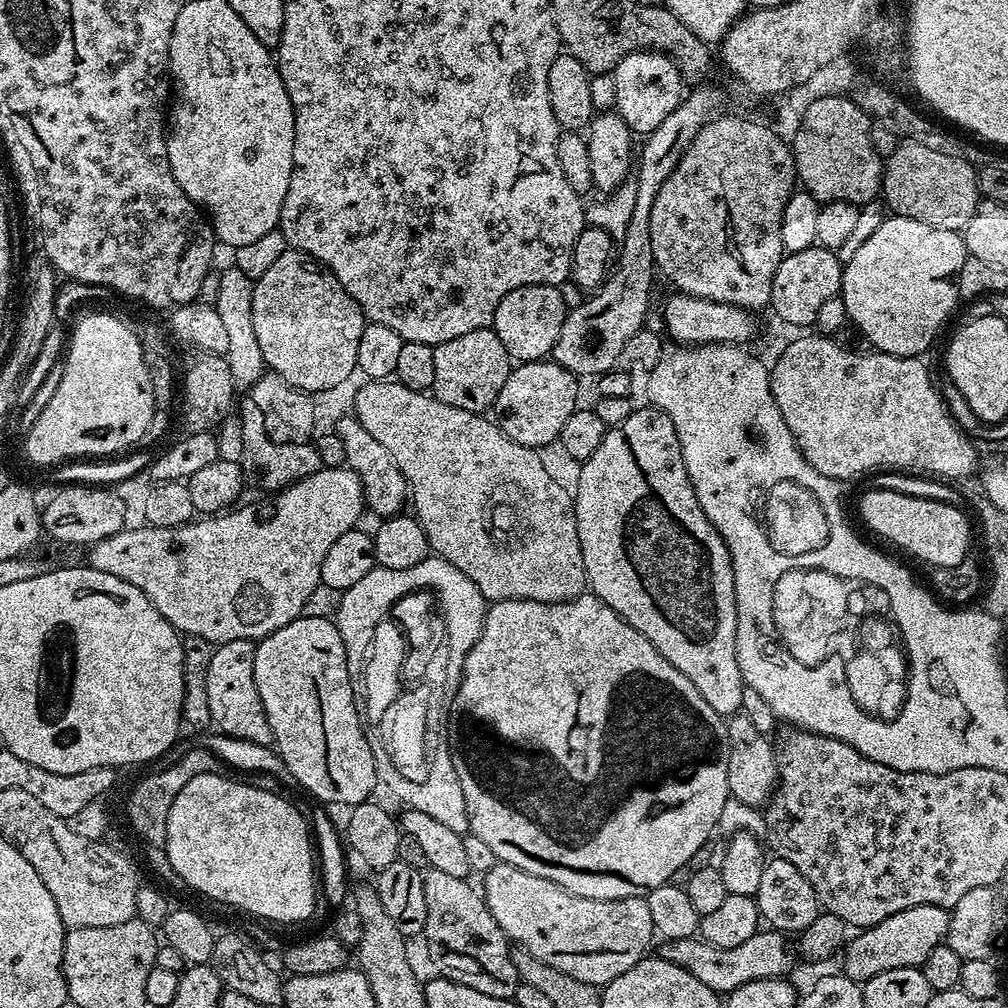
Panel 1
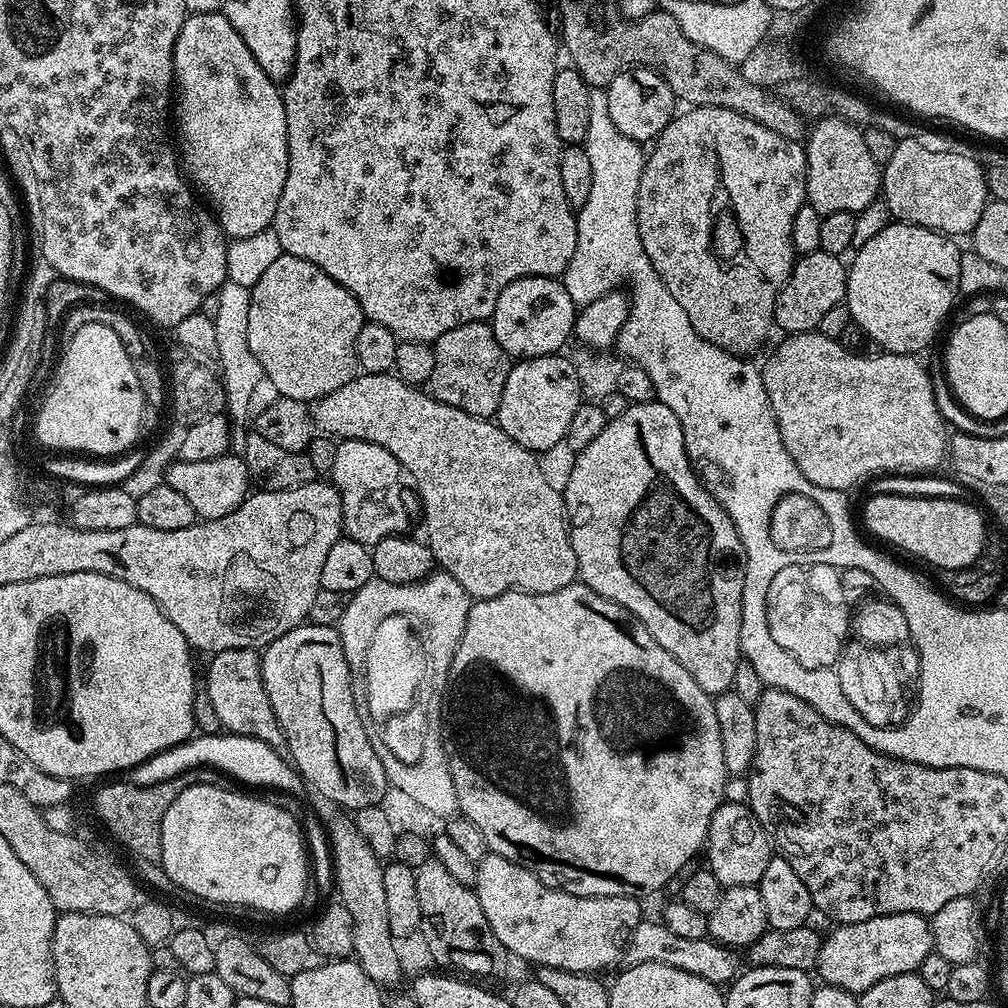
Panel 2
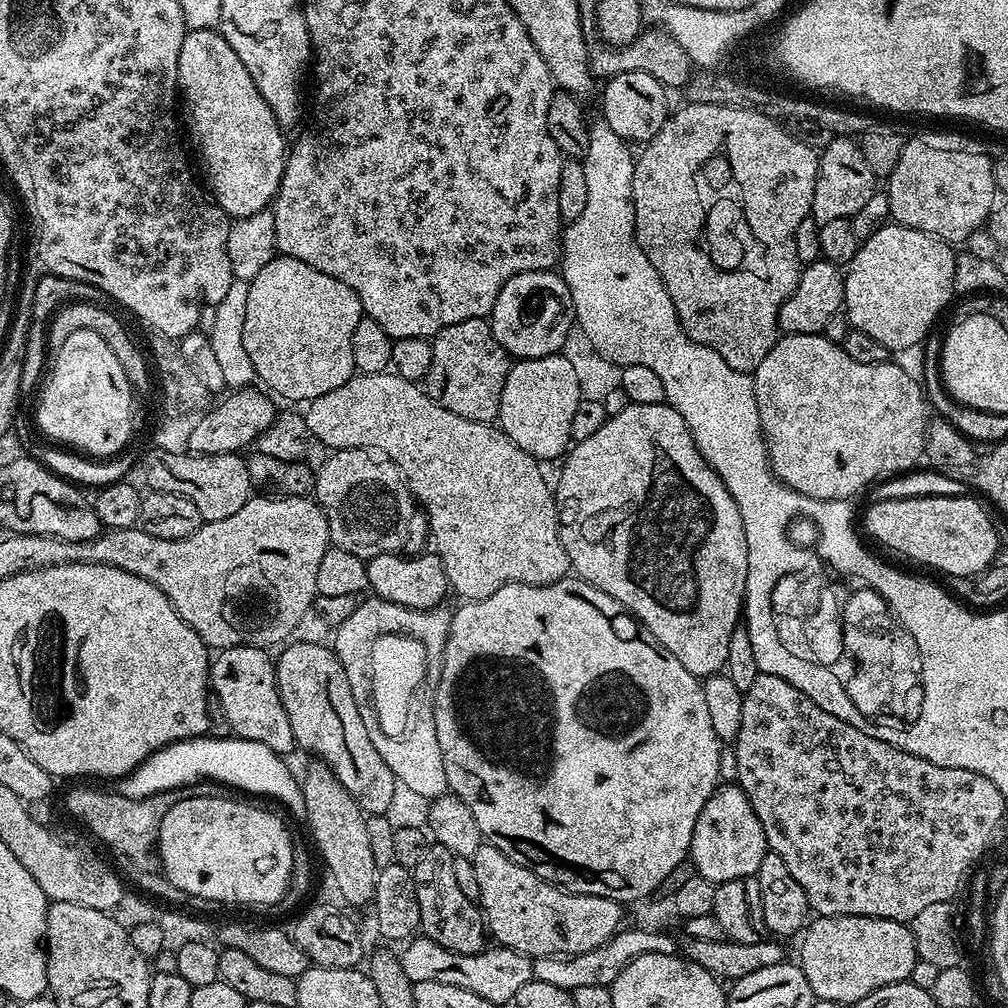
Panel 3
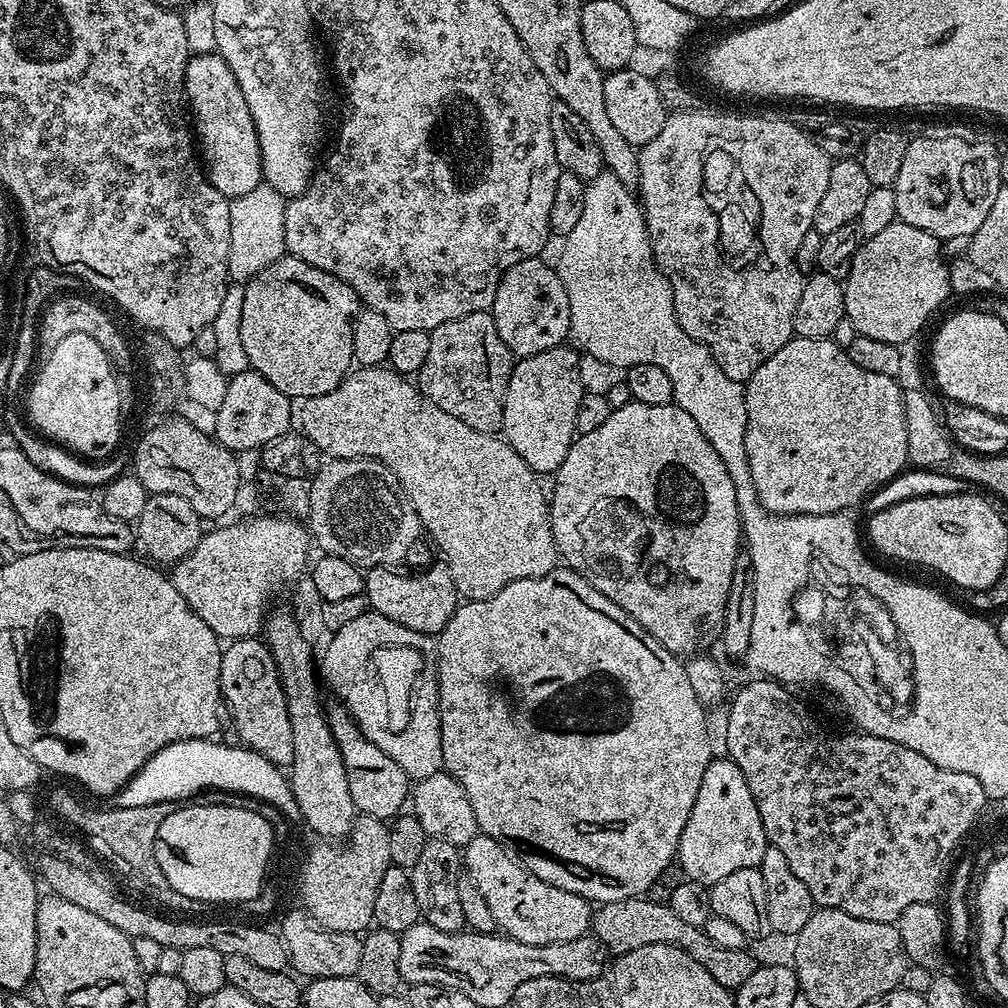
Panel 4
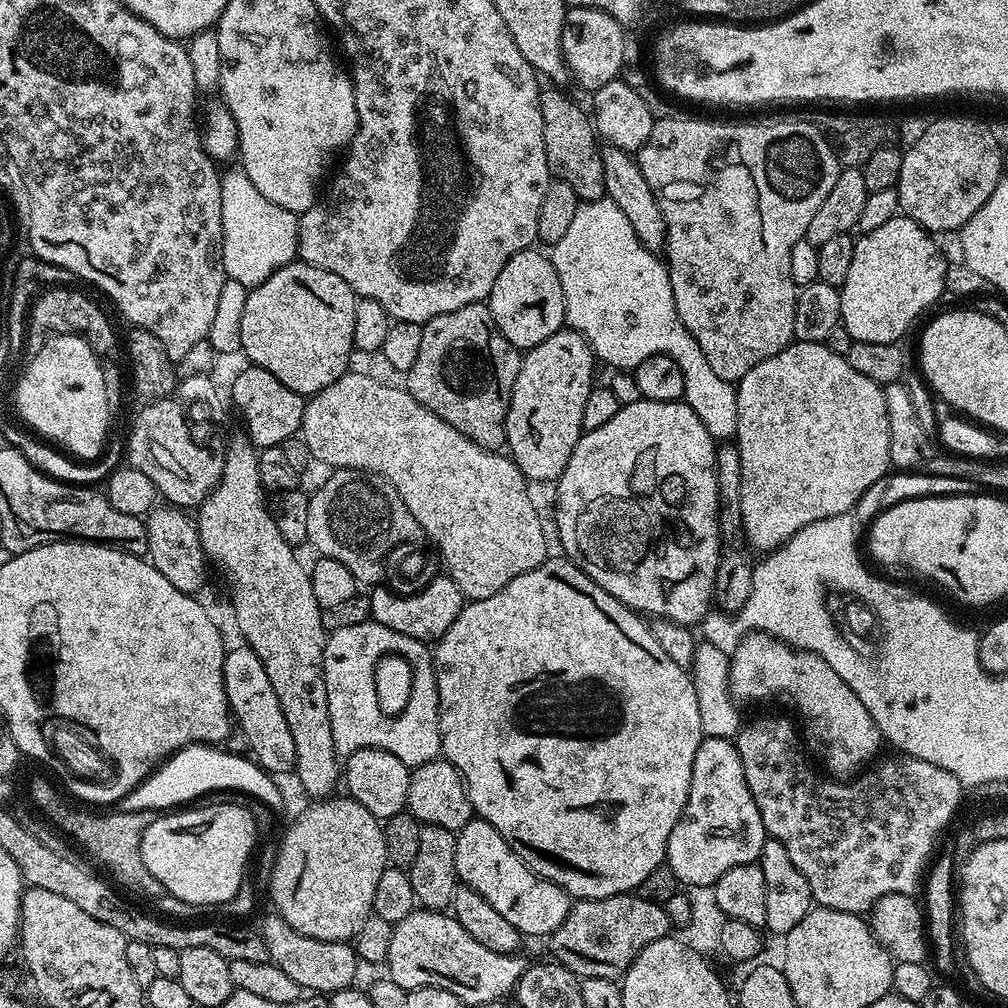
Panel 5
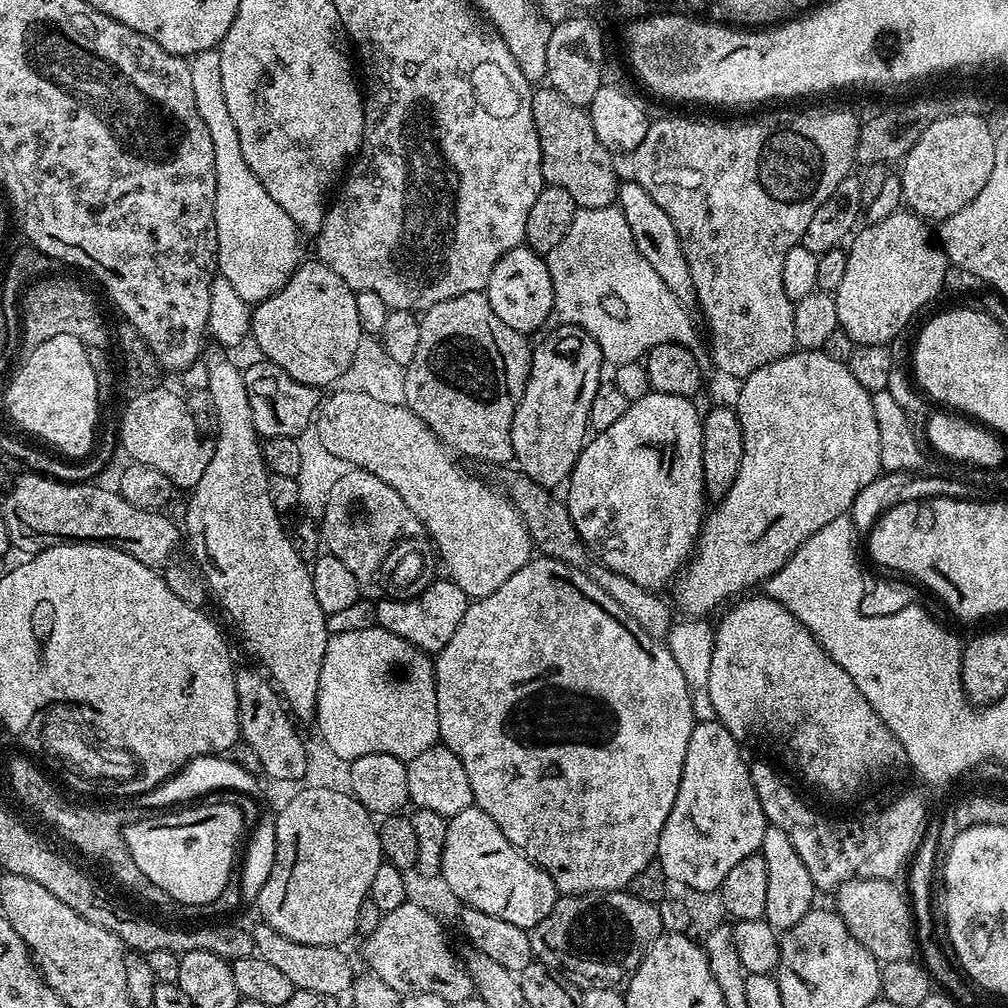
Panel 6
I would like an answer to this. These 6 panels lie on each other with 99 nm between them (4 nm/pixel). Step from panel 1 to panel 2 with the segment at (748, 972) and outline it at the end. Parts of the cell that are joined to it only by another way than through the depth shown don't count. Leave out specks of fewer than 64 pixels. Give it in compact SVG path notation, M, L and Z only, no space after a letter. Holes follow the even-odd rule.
M641 919L640 925L632 931L622 957L627 967L642 966L646 962L662 962L662 966L674 966L678 970L686 970L686 974L698 974L698 978L706 978L706 982L717 986L731 985L742 971L742 956L739 951L725 948L711 938L681 938L678 934L666 930L659 919Z

